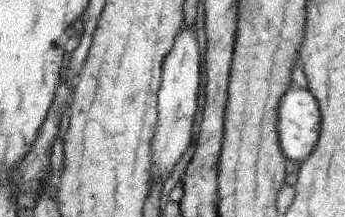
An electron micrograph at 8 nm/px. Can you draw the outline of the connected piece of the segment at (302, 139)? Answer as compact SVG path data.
M291 85L278 107L278 134L287 159L305 162L317 145L319 107L307 89Z

